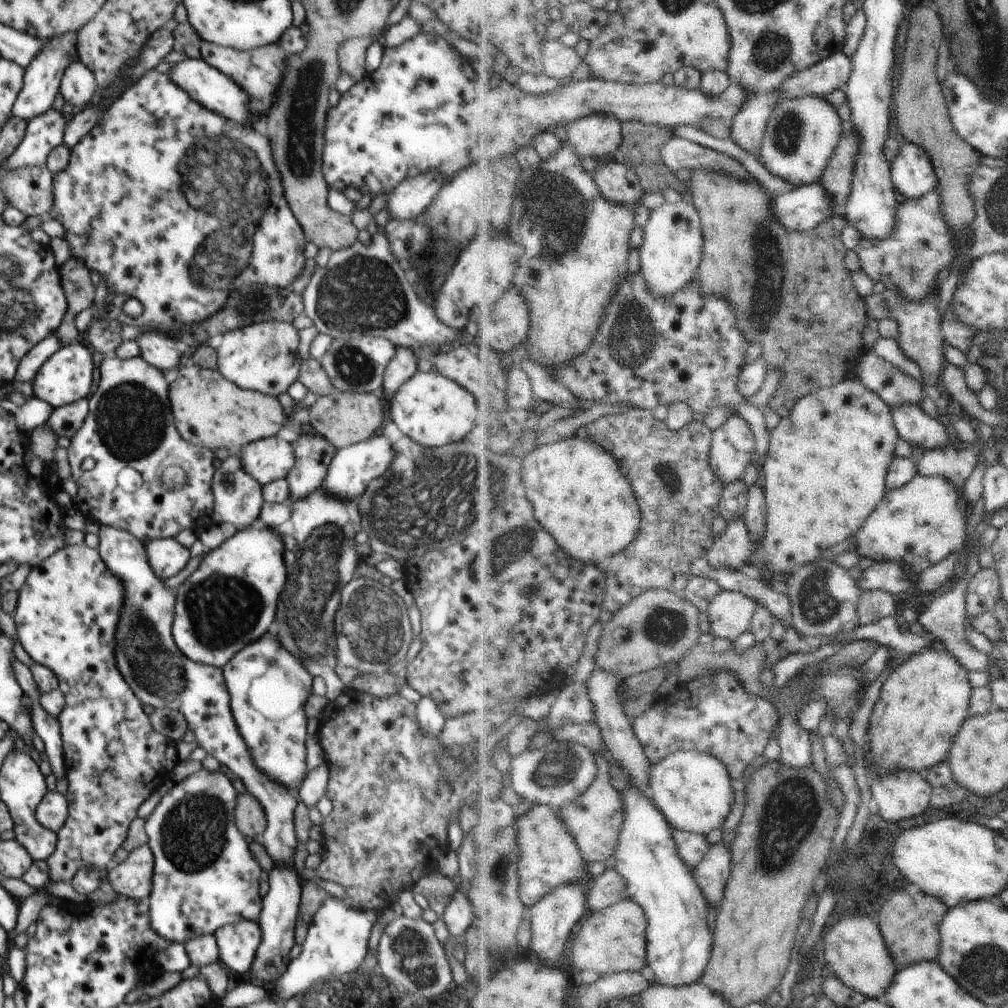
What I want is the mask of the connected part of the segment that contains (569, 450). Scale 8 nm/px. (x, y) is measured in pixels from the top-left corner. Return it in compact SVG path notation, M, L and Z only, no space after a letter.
M575 435L557 443L537 446L526 454L523 483L524 492L536 506L540 523L556 536L558 543L572 557L583 562L606 566L615 555L629 548L641 532L641 505L633 481L604 445Z

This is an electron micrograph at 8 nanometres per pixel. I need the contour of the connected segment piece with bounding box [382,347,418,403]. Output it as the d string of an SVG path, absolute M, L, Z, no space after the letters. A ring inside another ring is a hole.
M399 347L383 375L384 399L390 403L396 392L417 372L414 349Z

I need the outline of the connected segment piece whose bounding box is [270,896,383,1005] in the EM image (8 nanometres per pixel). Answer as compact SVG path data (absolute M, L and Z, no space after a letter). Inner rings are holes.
M327 897L308 924L308 934L300 956L291 960L287 970L270 985L271 996L282 1005L298 993L310 989L313 983L334 976L345 977L347 973L361 969L372 926L382 912L382 909L349 908L342 899Z

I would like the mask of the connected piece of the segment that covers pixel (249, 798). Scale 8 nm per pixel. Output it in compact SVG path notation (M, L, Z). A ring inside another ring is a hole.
M247 791L237 794L234 813L236 827L249 841L266 831L265 811L260 802Z

